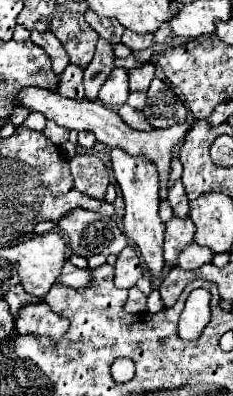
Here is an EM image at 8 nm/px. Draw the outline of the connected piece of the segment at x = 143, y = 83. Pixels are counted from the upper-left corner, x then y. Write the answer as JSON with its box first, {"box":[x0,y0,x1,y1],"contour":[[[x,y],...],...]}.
{"box":[129,64,155,92],"contour":[[[145,64],[141,68],[133,68],[129,72],[129,88],[133,92],[147,92],[151,80],[155,78],[155,66],[153,64]]]}

